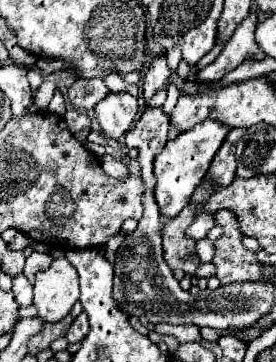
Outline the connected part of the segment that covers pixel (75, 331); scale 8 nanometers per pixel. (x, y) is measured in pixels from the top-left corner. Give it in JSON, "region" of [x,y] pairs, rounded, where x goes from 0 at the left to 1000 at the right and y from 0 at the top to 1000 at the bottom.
{"region":[[[286,867],[286,873],[264,884],[264,895],[257,895],[250,917],[243,917],[243,939],[250,939],[250,945],[293,945],[293,939],[308,934],[315,912],[322,912],[315,867]]]}

